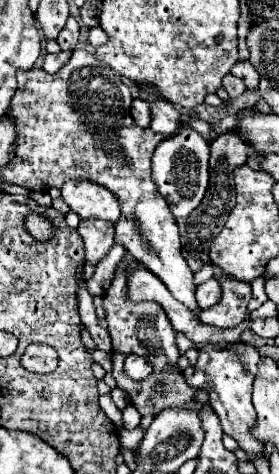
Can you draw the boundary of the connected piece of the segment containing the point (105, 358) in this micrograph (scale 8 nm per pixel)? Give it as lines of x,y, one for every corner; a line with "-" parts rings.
88,349
92,359
94,362
100,364
106,372
111,372
112,362
111,362
111,354
106,353
101,350
90,350

